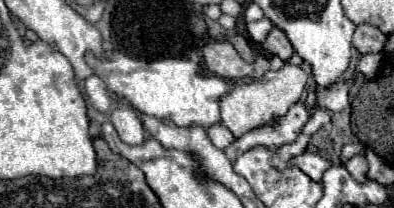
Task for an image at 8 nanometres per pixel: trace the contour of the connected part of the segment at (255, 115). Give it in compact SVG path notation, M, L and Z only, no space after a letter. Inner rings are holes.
M285 64L281 70L273 72L269 70L261 80L253 80L251 84L235 84L231 94L227 94L227 98L223 98L221 102L221 122L223 126L227 126L235 138L243 136L245 132L287 114L287 110L301 100L305 88L307 88L307 80L309 74L301 68L301 66L293 66L293 64Z

